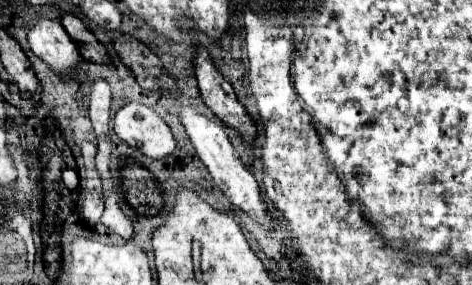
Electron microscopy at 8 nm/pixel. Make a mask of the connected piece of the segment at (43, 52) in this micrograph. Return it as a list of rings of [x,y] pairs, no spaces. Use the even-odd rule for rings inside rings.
[[[40,19],[28,27],[28,45],[34,55],[44,59],[58,73],[70,73],[80,61],[76,43],[68,37],[58,19]]]

